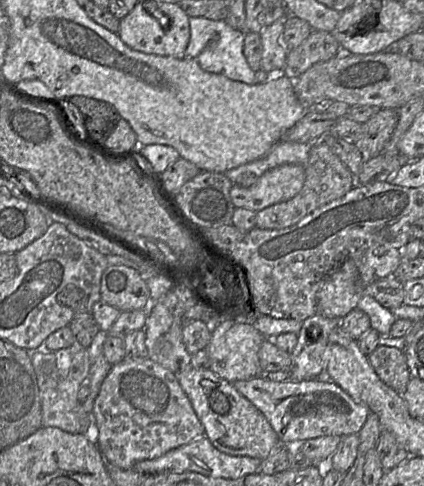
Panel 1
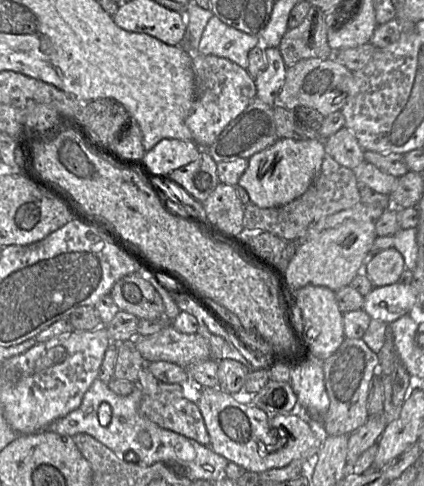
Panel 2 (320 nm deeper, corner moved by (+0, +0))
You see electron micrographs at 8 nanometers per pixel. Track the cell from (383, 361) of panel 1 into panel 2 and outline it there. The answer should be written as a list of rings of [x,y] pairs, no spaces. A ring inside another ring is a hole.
[[[345,338],[336,352],[323,361],[324,383],[330,405],[323,416],[322,435],[349,435],[366,422],[370,382],[376,376],[378,367],[378,354],[363,339]]]

